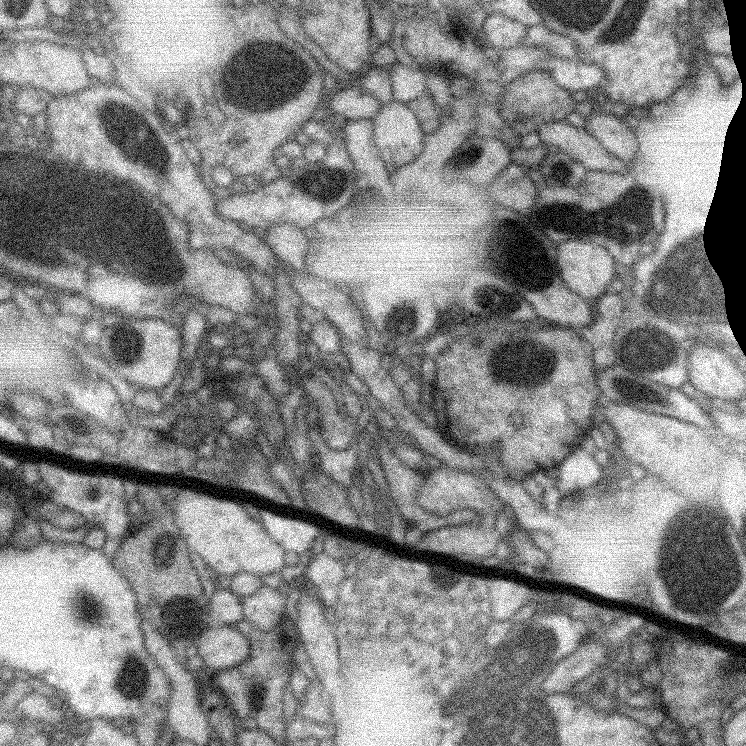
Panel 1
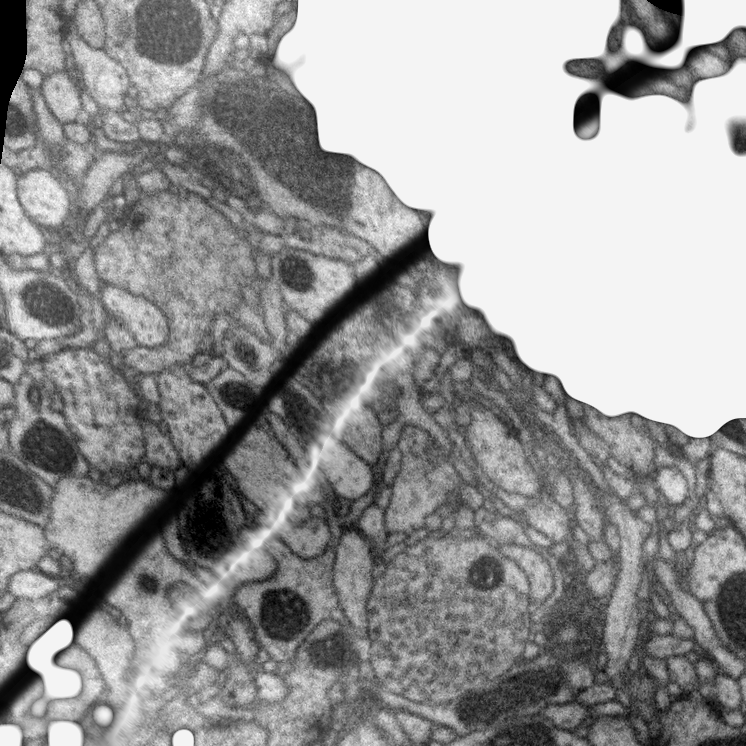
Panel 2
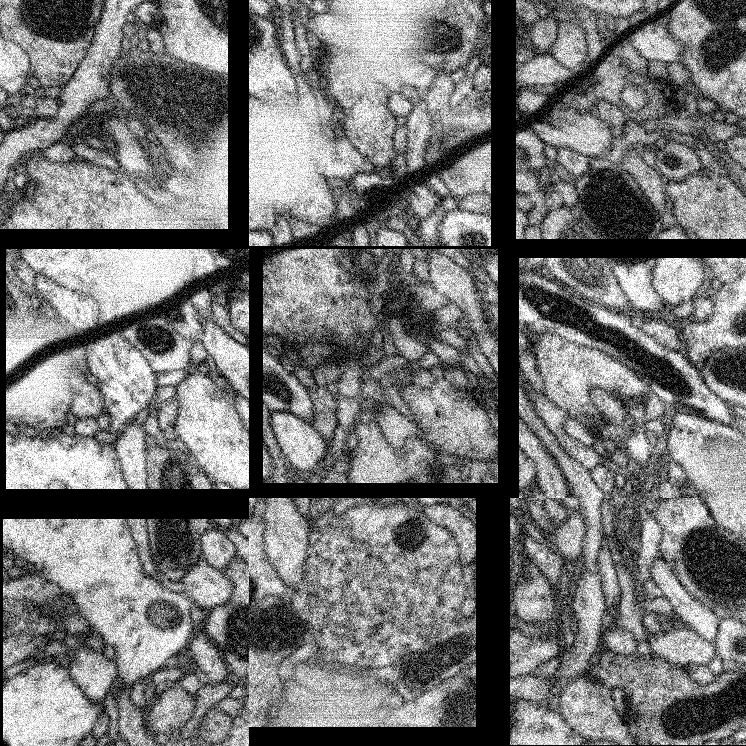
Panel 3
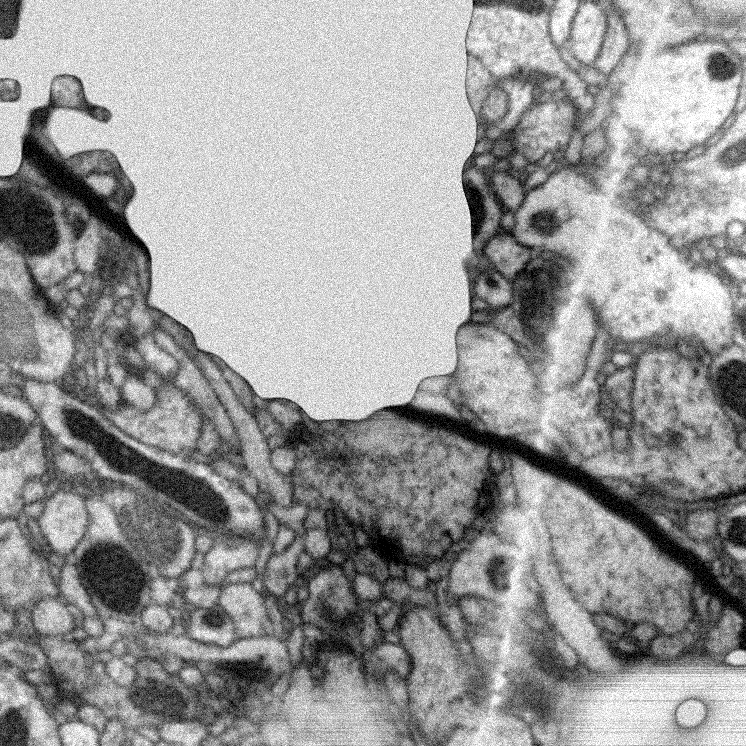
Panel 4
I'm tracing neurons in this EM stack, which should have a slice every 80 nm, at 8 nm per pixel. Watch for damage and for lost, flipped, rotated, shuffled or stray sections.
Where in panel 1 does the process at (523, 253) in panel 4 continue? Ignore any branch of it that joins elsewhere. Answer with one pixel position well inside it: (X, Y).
(221, 648)

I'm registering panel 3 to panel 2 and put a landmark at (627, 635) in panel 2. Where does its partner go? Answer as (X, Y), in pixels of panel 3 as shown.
(594, 600)

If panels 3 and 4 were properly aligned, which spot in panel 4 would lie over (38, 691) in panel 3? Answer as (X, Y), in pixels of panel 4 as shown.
(682, 125)

